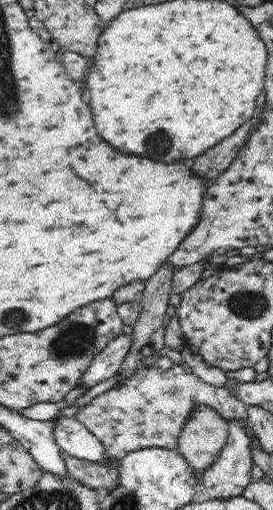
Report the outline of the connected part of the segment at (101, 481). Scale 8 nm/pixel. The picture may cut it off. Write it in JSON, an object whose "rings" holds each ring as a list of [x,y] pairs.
{"rings":[[[63,452],[64,462],[70,477],[82,482],[84,486],[93,489],[107,489],[111,493],[112,487],[118,481],[118,468],[107,465],[77,459]]]}

